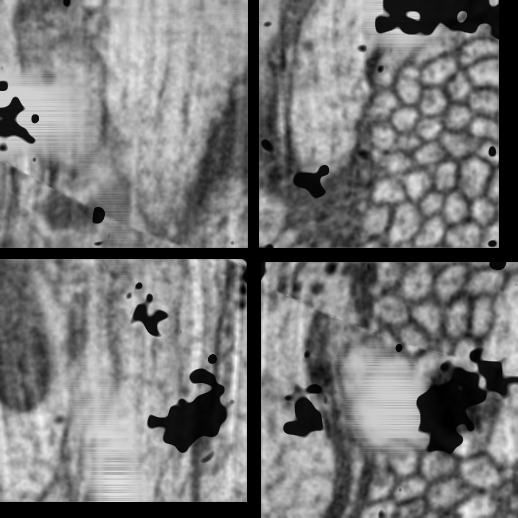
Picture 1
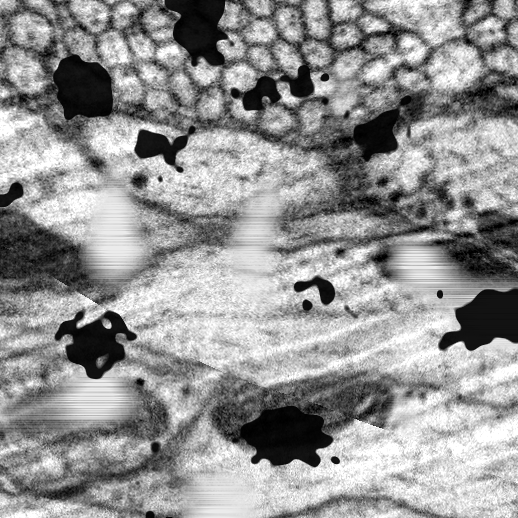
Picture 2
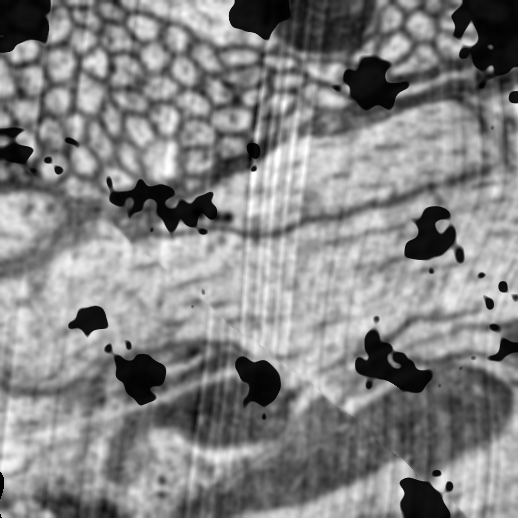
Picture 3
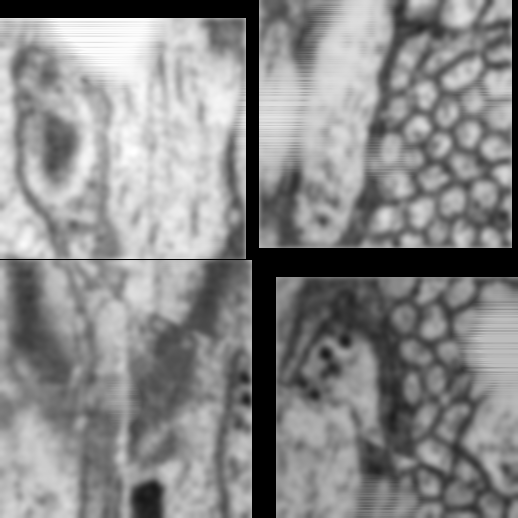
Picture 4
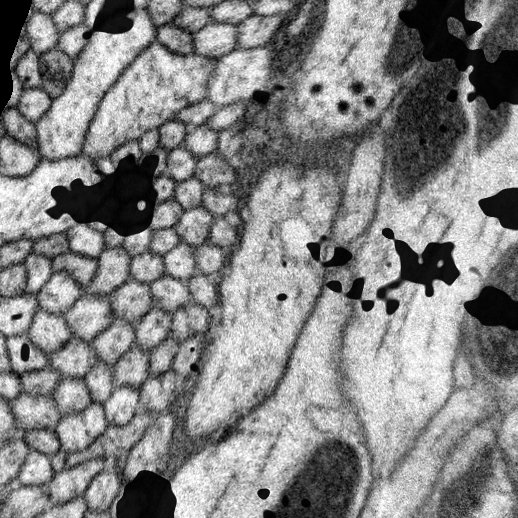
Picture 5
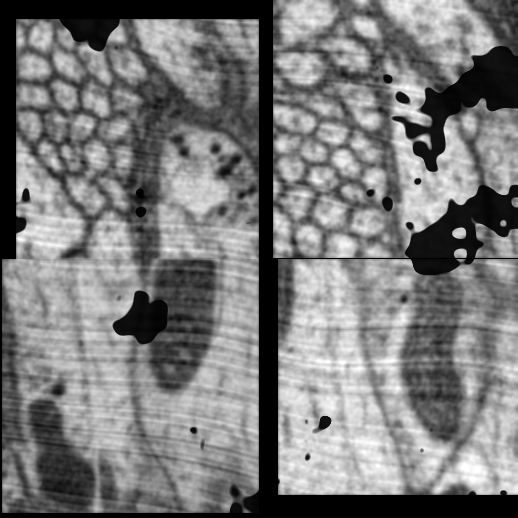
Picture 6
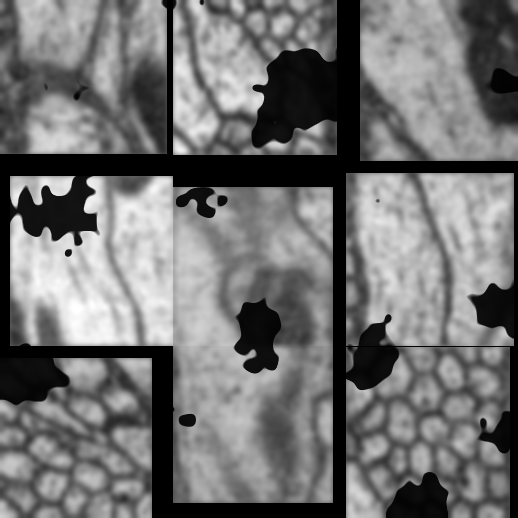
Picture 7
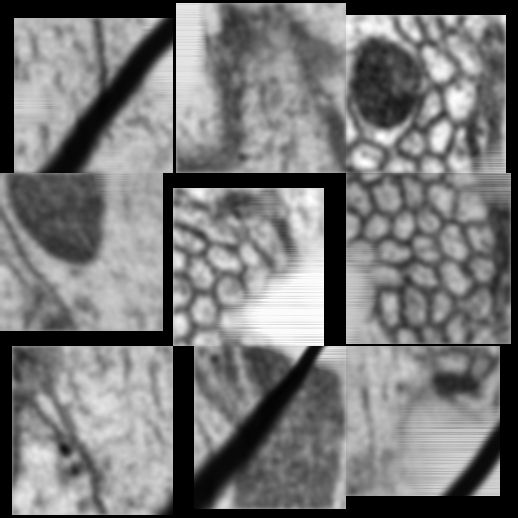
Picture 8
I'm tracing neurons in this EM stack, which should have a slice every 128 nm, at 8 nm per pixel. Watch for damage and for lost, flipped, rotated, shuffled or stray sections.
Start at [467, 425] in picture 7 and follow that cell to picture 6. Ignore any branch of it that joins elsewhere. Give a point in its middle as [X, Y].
[341, 249]

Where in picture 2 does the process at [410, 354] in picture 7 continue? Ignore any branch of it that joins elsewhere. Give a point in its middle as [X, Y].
[160, 26]

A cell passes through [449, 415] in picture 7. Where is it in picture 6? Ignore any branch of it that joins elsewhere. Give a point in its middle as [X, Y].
[330, 212]

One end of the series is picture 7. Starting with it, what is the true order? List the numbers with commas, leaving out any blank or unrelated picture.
7, 5, 2, 6, 4, 1, 8, 3

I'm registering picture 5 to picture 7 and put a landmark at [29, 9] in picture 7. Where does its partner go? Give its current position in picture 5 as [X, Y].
[273, 175]

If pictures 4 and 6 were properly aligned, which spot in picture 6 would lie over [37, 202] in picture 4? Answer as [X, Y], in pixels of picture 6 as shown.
[456, 433]

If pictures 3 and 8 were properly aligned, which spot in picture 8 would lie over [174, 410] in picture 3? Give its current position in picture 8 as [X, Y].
[393, 490]

